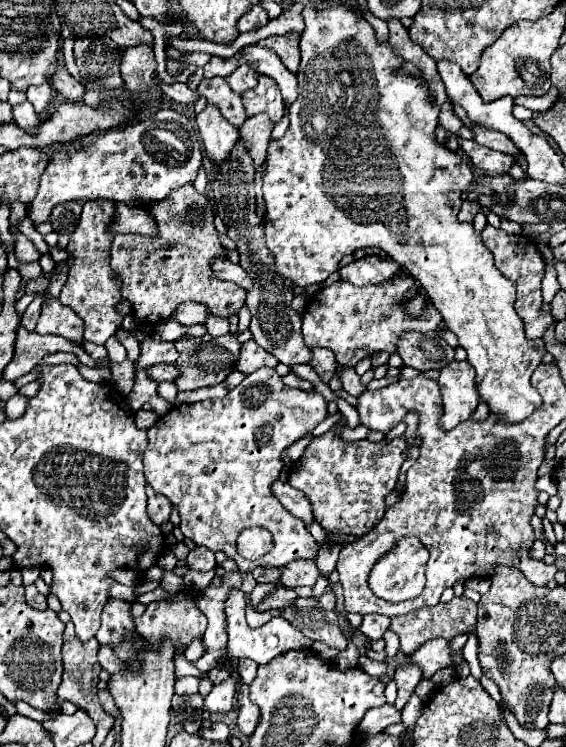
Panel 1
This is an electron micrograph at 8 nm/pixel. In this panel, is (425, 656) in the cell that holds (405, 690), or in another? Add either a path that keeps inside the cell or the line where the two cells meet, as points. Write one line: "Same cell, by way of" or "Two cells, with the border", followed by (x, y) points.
Two cells, with the border (397, 670), (400, 670), (402, 667), (407, 666), (407, 664), (417, 664), (417, 666), (420, 666), (423, 678)

